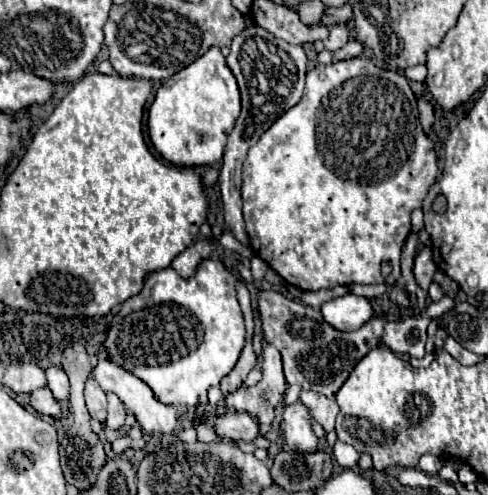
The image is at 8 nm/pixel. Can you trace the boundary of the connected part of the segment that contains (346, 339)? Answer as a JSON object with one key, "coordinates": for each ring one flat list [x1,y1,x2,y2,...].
{"coordinates":[[259,292,259,310,263,318,263,336,267,342,277,346,283,356,283,370,287,384,299,384,303,390,315,390,325,396,335,396,335,392,345,384,351,368,371,348,381,344,383,328,391,320,405,320,405,314,389,314,385,318,373,318,365,326,353,332,335,330,327,324,319,310,305,306,297,300,291,300,279,292]]}

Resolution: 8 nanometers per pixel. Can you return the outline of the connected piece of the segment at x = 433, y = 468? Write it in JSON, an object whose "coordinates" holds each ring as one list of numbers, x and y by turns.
{"coordinates":[[431,454,423,455,423,471,428,473,438,473,443,465,443,461,438,456]]}

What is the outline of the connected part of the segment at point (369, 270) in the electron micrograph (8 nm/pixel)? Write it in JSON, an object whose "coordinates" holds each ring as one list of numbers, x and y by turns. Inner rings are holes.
{"coordinates":[[351,58,351,60,333,62,329,66,315,66,313,70,307,72,307,84,305,84,301,102,297,106,289,108,281,118,277,118,271,124,271,128,257,140,257,144,249,148,247,158,243,162,243,186,241,186,243,218,247,224,251,248,287,284,301,288,305,292,317,292,323,288,335,288,335,286,343,286,343,284,393,286,397,282,397,278,401,276,399,256,401,256,401,246,405,244,405,240,411,232,411,212,415,208,421,208,421,204,427,196,427,190,437,182,437,176,439,176,437,154,433,150,433,142,427,138,427,134,421,128,417,100,403,74,393,72,393,70,381,70,369,58],[383,260,391,260,391,264,393,264,393,272,387,278,381,276]]}

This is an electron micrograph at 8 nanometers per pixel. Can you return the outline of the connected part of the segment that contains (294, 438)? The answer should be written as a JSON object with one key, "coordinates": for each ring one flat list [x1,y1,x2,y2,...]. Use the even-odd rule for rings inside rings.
{"coordinates":[[295,402,285,406,281,430,289,448,297,452,313,452,317,448,317,436,311,428,311,412,303,404]]}

